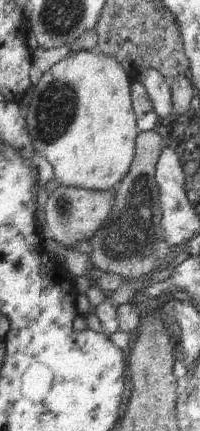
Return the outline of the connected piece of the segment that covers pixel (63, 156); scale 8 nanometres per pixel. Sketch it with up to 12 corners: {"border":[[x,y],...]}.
{"border":[[69,54],[25,111],[63,187],[113,191],[140,134],[132,79]]}

